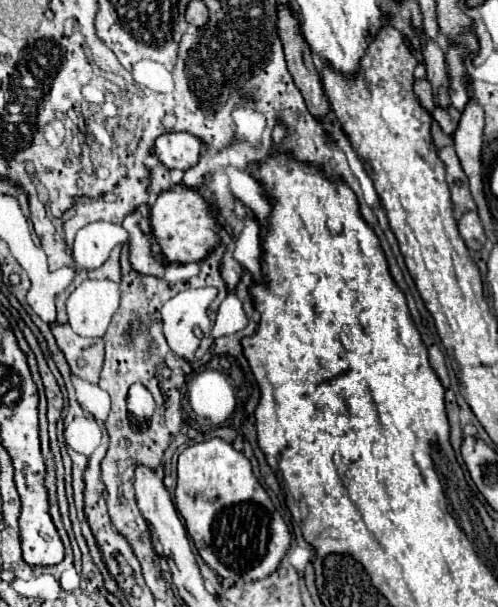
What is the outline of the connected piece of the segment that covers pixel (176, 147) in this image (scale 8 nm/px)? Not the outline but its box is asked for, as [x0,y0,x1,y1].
[154,132,200,170]

